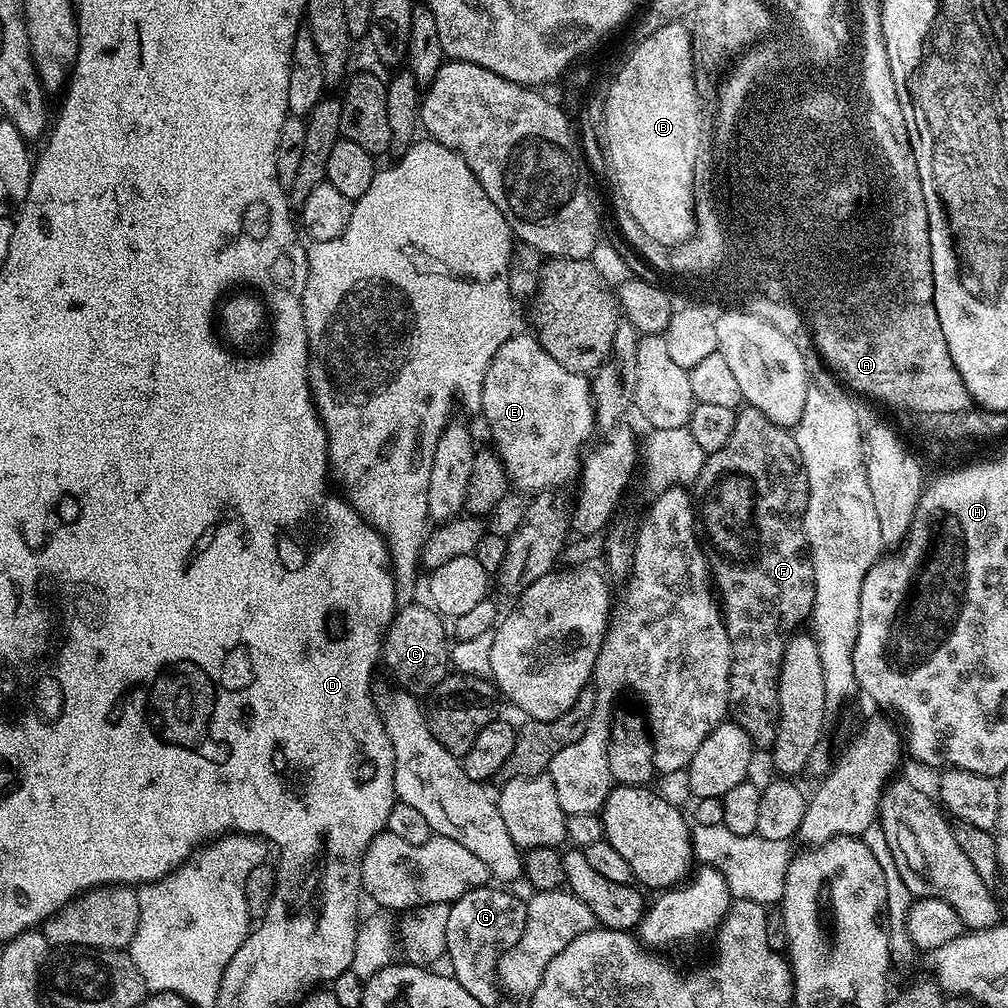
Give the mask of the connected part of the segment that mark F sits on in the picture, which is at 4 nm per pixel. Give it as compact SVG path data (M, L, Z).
M741 407L736 412L730 442L705 459L694 483L694 492L698 497L698 520L706 537L710 580L722 605L724 625L732 647L728 712L757 749L768 750L773 747L776 729L780 726L778 682L784 647L799 629L796 627L811 617L816 593L814 566L803 526L804 512L808 508L808 479L795 435L789 429L770 422L762 410Z

